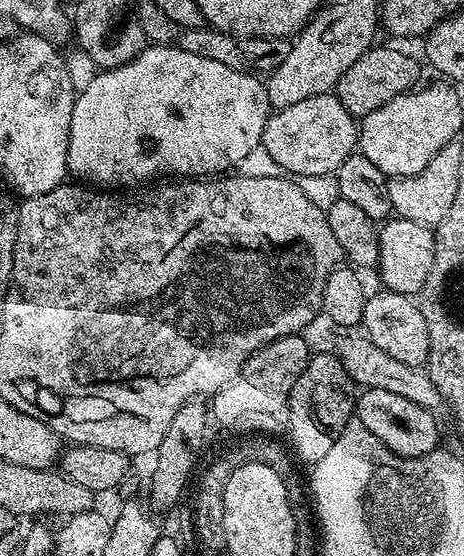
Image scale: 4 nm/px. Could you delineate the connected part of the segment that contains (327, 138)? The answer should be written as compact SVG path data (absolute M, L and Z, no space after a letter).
M321 92L312 98L304 98L304 102L271 111L260 147L268 150L268 154L272 154L274 161L282 167L283 173L291 177L332 176L337 173L344 158L351 156L358 148L359 131L356 118L348 114L338 95Z

